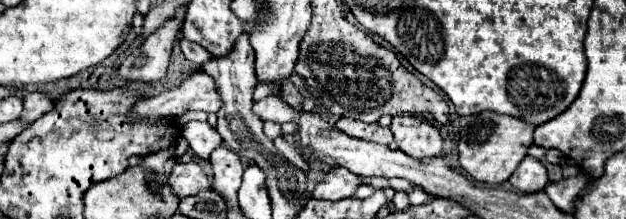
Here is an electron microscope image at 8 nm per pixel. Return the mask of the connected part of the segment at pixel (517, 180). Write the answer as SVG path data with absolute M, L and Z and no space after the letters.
M526 156L526 158L520 162L518 170L510 176L510 184L512 184L516 190L524 192L524 194L540 192L540 190L544 190L546 184L548 184L546 166L544 166L540 160Z

